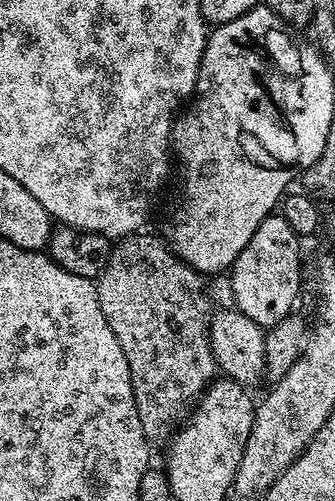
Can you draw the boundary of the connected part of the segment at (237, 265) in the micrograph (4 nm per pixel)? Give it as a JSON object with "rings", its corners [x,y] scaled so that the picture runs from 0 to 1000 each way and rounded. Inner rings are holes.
{"rings":[[[806,429],[761,453],[761,469],[699,517],[681,547],[701,615],[782,653],[812,653],[878,623],[875,599],[899,585],[899,489],[869,445],[836,429]]]}

